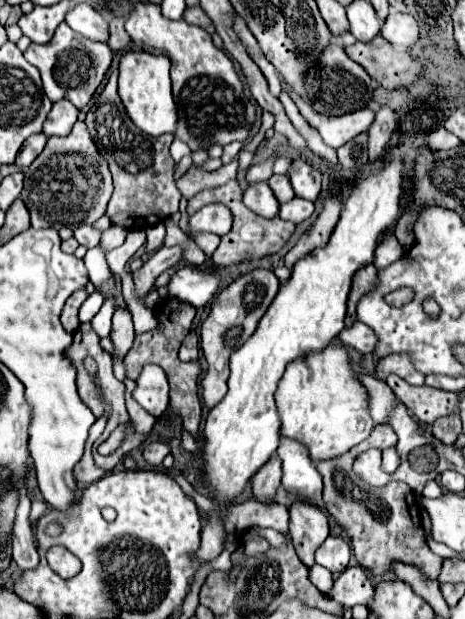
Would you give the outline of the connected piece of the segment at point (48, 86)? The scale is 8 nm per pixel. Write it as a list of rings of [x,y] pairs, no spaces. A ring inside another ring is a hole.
[[[61,22],[59,28],[55,30],[55,36],[51,38],[51,42],[31,44],[23,52],[23,56],[41,72],[43,90],[51,102],[67,98],[81,110],[93,98],[93,94],[95,94],[97,86],[101,84],[105,72],[109,70],[113,52],[109,50],[107,44],[83,38],[81,34],[71,30],[65,22]],[[63,66],[65,66],[65,72],[63,72]]]

